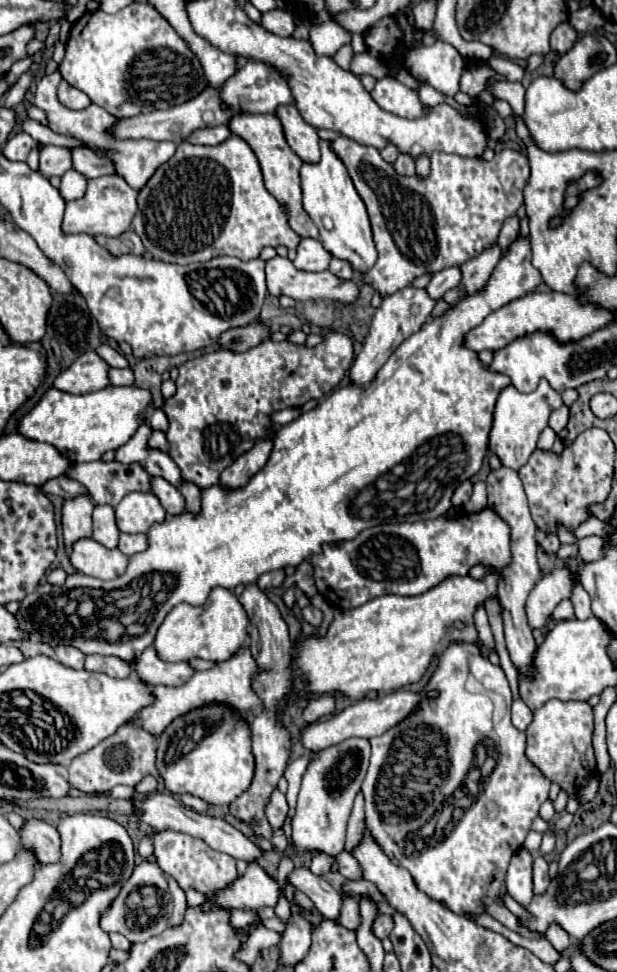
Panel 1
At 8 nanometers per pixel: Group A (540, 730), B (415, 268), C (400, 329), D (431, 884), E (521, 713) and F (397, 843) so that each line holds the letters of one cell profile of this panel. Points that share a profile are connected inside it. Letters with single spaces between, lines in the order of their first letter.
A
B
C
D F
E

